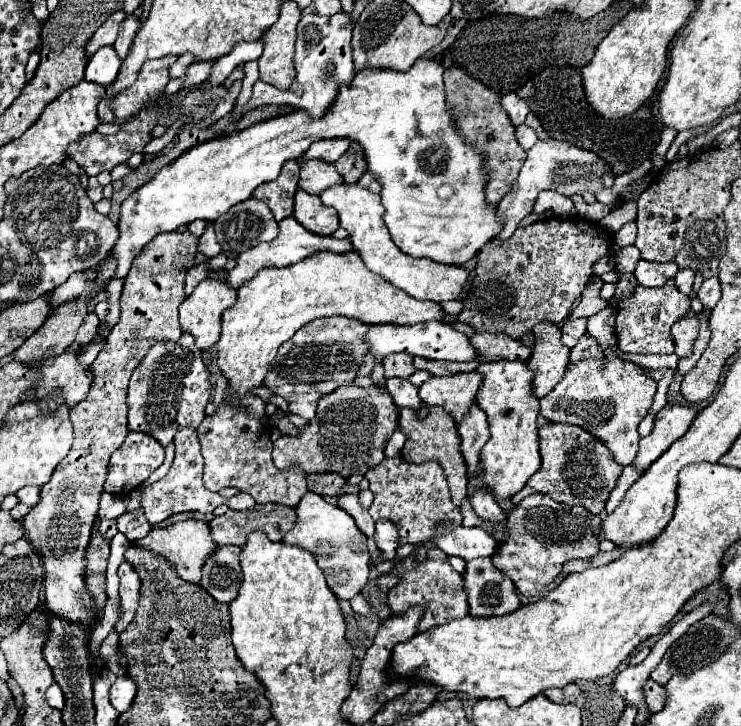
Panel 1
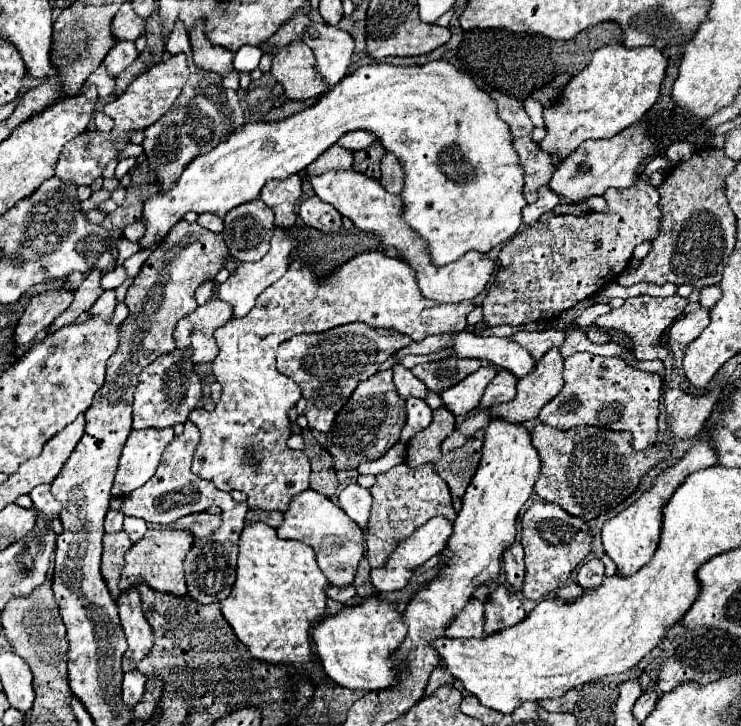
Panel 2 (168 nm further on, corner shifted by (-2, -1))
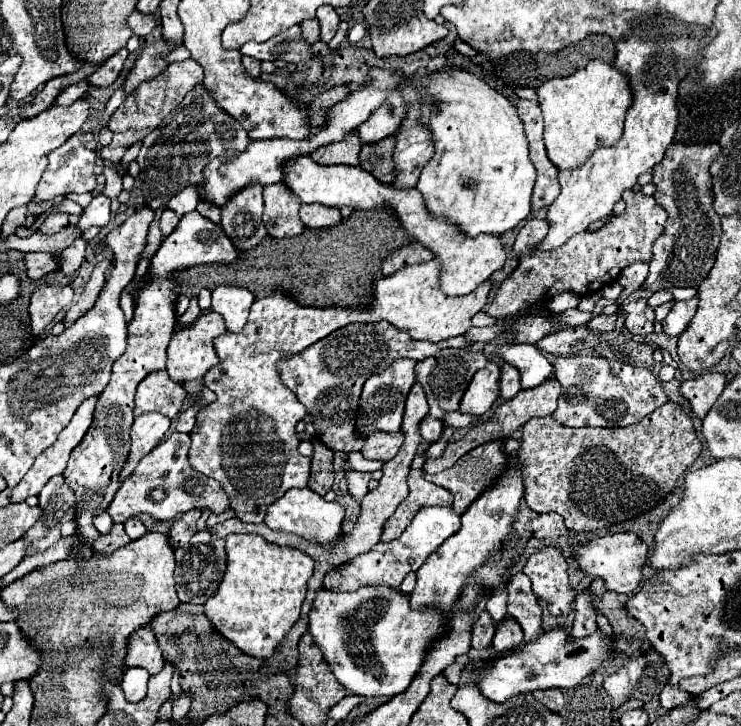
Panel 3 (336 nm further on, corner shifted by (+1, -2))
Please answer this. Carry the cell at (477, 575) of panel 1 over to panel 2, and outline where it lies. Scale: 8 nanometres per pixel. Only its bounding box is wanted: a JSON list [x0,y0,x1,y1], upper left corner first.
[484,586,526,634]

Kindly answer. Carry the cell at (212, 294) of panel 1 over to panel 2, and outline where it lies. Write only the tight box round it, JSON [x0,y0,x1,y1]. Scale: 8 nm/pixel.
[174,298,232,364]

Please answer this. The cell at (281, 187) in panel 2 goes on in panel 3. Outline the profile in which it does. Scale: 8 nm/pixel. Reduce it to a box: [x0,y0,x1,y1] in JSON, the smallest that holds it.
[263,183,305,237]

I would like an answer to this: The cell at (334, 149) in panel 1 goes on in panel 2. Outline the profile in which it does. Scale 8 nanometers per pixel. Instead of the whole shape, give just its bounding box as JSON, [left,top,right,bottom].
[338,130,376,152]

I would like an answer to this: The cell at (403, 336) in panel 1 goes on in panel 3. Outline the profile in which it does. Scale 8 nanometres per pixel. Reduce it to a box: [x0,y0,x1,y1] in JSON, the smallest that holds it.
[495,343,553,389]

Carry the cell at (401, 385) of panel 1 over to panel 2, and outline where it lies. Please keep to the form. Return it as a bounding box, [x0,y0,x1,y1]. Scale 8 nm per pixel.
[400,398,432,444]

